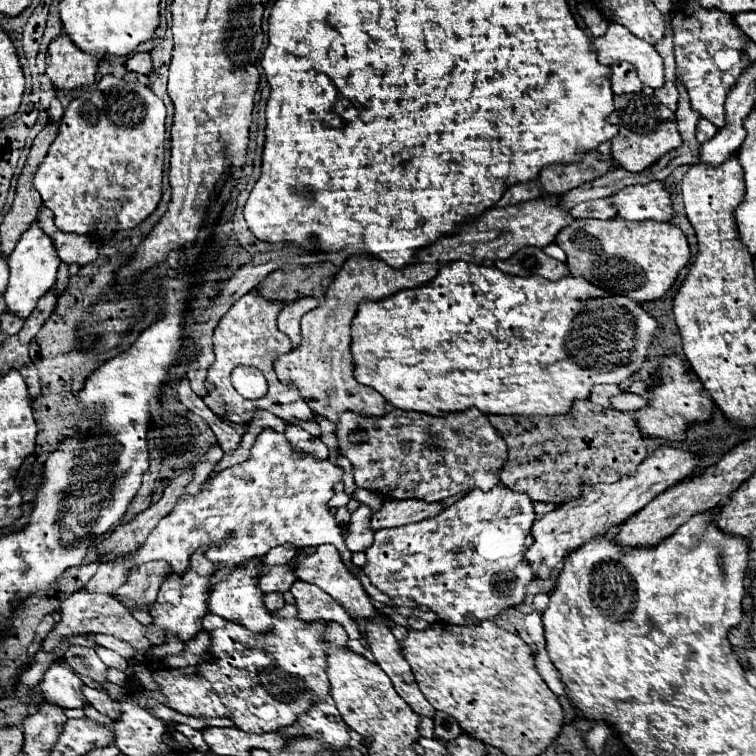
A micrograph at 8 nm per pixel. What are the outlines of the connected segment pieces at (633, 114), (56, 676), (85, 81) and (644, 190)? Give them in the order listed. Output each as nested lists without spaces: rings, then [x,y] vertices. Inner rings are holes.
[[[629,93],[615,97],[615,109],[621,115],[619,135],[613,137],[613,159],[627,171],[639,173],[647,167],[651,167],[657,159],[661,159],[671,149],[681,147],[681,135],[677,131],[677,117],[673,111],[669,111],[665,105],[661,105],[653,95],[645,93]]]
[[[61,657],[49,665],[39,687],[43,691],[43,697],[47,701],[57,703],[59,707],[65,707],[65,709],[85,709],[87,707],[87,699],[81,693],[83,681],[71,669],[71,665],[65,661],[65,657]]]
[[[65,33],[49,43],[47,77],[59,89],[89,87],[95,83],[97,57],[81,51]]]
[[[651,181],[645,185],[629,185],[613,195],[609,195],[613,207],[617,209],[615,217],[629,221],[671,221],[673,203],[671,195],[663,181]]]

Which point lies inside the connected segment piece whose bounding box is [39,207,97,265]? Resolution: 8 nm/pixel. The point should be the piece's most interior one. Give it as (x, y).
(72, 248)

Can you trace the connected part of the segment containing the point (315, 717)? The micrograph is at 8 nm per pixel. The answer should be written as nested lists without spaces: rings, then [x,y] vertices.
[[[317,703],[311,705],[311,709],[301,715],[291,727],[283,727],[287,739],[291,735],[313,735],[319,737],[323,743],[333,745],[335,751],[349,745],[349,727],[345,723],[339,723],[339,711],[333,703]]]

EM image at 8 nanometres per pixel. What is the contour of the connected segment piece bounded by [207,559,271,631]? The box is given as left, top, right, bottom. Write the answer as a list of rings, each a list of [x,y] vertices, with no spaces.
[[[249,559],[241,563],[231,577],[217,583],[209,591],[209,599],[207,599],[209,611],[213,611],[215,615],[233,619],[237,623],[245,623],[245,627],[249,627],[251,631],[267,631],[271,625],[271,613],[263,605],[263,593],[257,589],[257,577],[261,575],[259,567],[261,567],[261,559]]]

